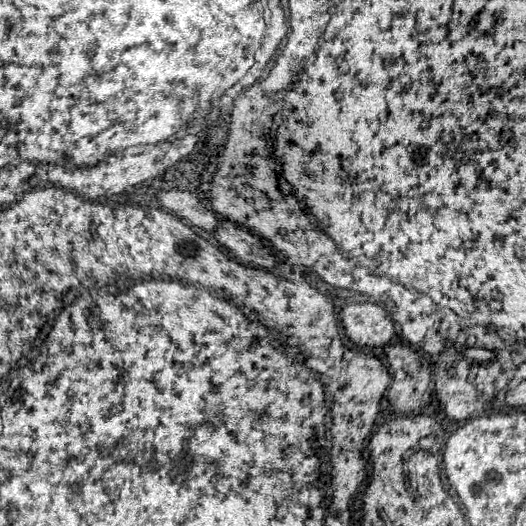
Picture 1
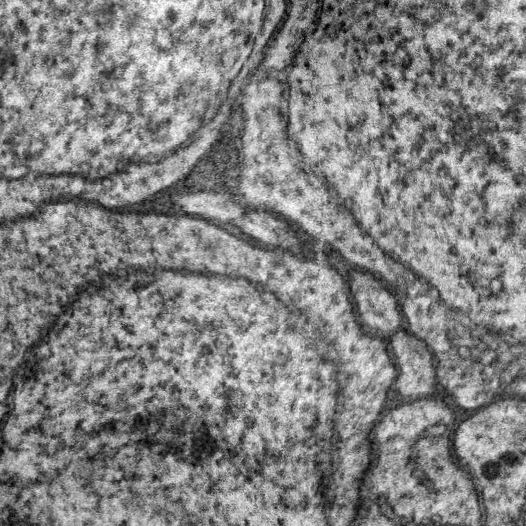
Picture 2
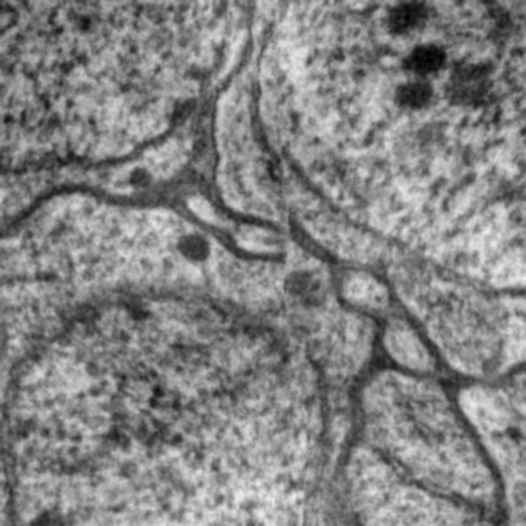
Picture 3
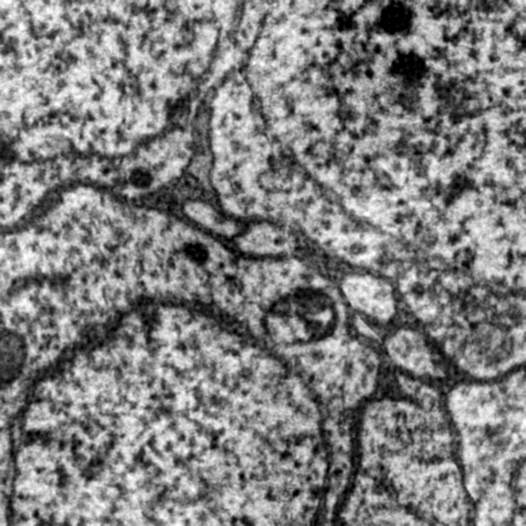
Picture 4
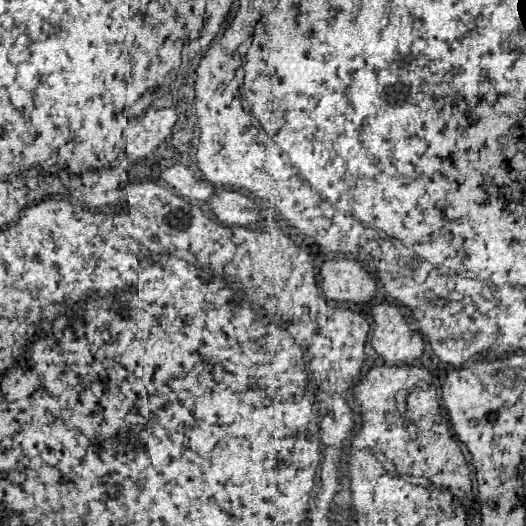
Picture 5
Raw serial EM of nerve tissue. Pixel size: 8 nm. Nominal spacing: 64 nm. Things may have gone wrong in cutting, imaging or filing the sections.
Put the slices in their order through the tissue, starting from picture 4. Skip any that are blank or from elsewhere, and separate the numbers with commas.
4, 3, 5, 1, 2

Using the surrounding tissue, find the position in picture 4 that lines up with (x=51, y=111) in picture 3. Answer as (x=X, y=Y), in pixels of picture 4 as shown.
(x=50, y=109)

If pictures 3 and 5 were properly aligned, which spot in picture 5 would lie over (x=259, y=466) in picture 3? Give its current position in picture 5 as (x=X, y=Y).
(x=239, y=444)

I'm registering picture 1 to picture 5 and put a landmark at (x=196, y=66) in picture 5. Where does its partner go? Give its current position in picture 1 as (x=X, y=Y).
(x=234, y=106)

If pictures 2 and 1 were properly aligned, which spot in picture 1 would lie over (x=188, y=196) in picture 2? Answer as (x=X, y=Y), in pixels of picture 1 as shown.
(x=165, y=190)

